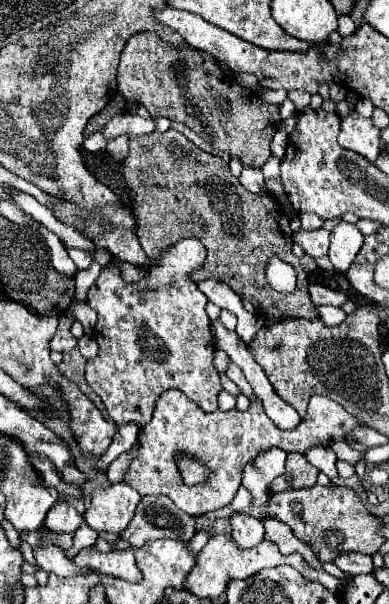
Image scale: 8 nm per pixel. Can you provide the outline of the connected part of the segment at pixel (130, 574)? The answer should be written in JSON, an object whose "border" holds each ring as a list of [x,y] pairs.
{"border":[[[90,546],[80,550],[72,560],[78,568],[88,568],[104,576],[116,576],[128,582],[140,580],[140,570],[136,566],[132,550],[110,550],[104,554]]]}

